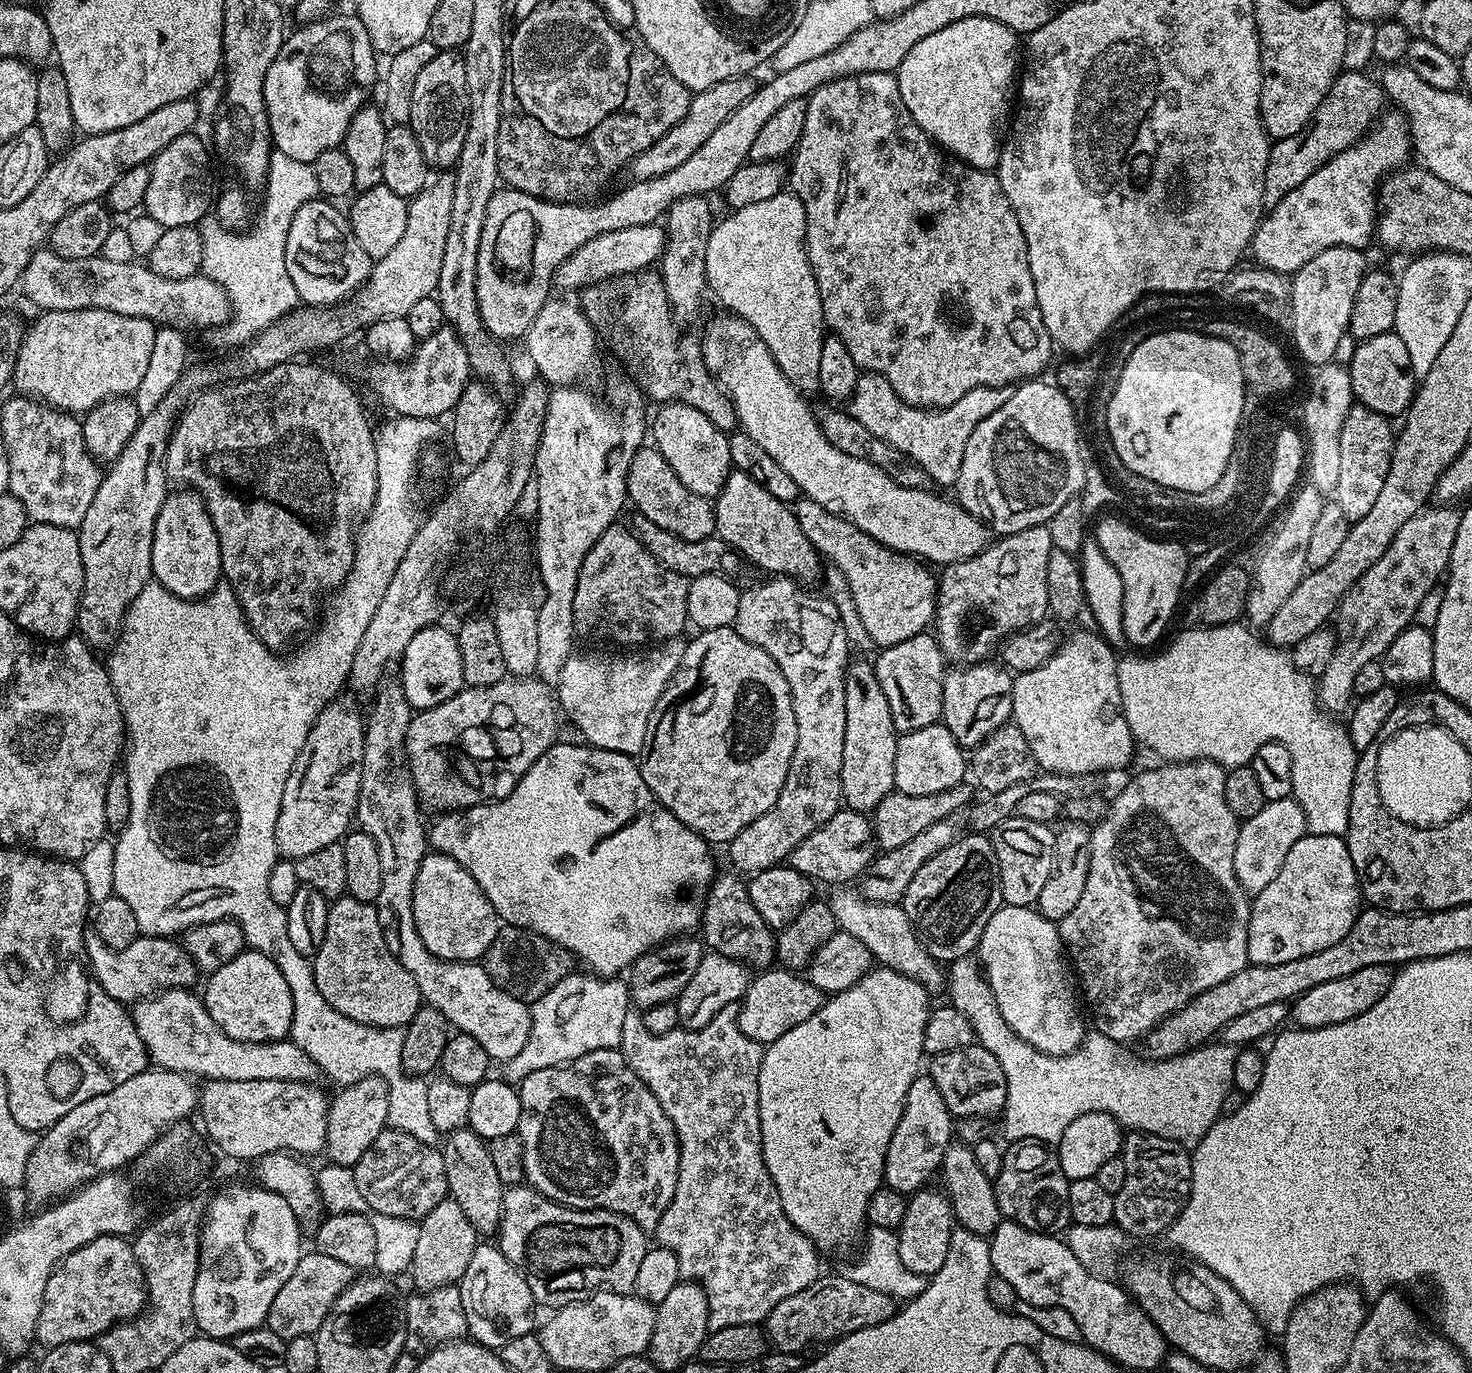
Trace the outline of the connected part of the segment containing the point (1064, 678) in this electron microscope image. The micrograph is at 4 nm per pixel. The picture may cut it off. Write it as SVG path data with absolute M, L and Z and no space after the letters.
M1098 631L1076 632L1061 643L1045 664L1029 672L1021 672L1013 679L1012 720L1018 730L1022 730L1026 742L1030 742L1036 763L1044 772L1083 778L1090 772L1112 772L1131 762L1134 741L1122 710L1117 663L1117 653Z

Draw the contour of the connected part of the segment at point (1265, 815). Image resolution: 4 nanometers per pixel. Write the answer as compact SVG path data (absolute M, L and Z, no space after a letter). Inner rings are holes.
M1291 798L1267 801L1254 818L1243 821L1234 846L1234 874L1242 890L1249 894L1266 890L1266 886L1274 882L1274 874L1282 870L1282 862L1286 862L1286 854L1290 854L1294 842L1298 842L1307 832L1308 823L1302 814L1302 806Z

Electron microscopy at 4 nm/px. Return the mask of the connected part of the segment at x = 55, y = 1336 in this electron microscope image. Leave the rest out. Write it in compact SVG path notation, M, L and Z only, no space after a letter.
M99 1236L94 1242L71 1252L50 1274L42 1294L35 1343L49 1349L79 1340L95 1341L115 1324L136 1319L147 1303L144 1271L131 1243L123 1236Z

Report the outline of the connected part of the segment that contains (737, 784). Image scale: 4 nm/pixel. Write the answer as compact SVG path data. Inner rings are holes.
M732 626L700 630L695 635L696 637L692 641L684 644L684 653L678 670L672 676L672 680L658 698L658 702L650 714L646 726L644 750L638 757L638 763L646 786L650 786L650 790L658 798L658 802L663 808L670 810L670 814L674 814L674 818L678 818L678 822L682 822L690 830L694 830L701 838L707 840L709 845L724 846L746 826L750 826L750 822L754 822L754 818L762 818L762 814L766 814L766 810L770 810L770 806L774 806L774 802L778 802L778 794L782 794L782 786L786 782L786 774L790 770L790 762L794 758L794 750L798 742L798 722L795 721L790 686L787 685L782 670L779 669L778 663L770 654L740 637L735 627Z

